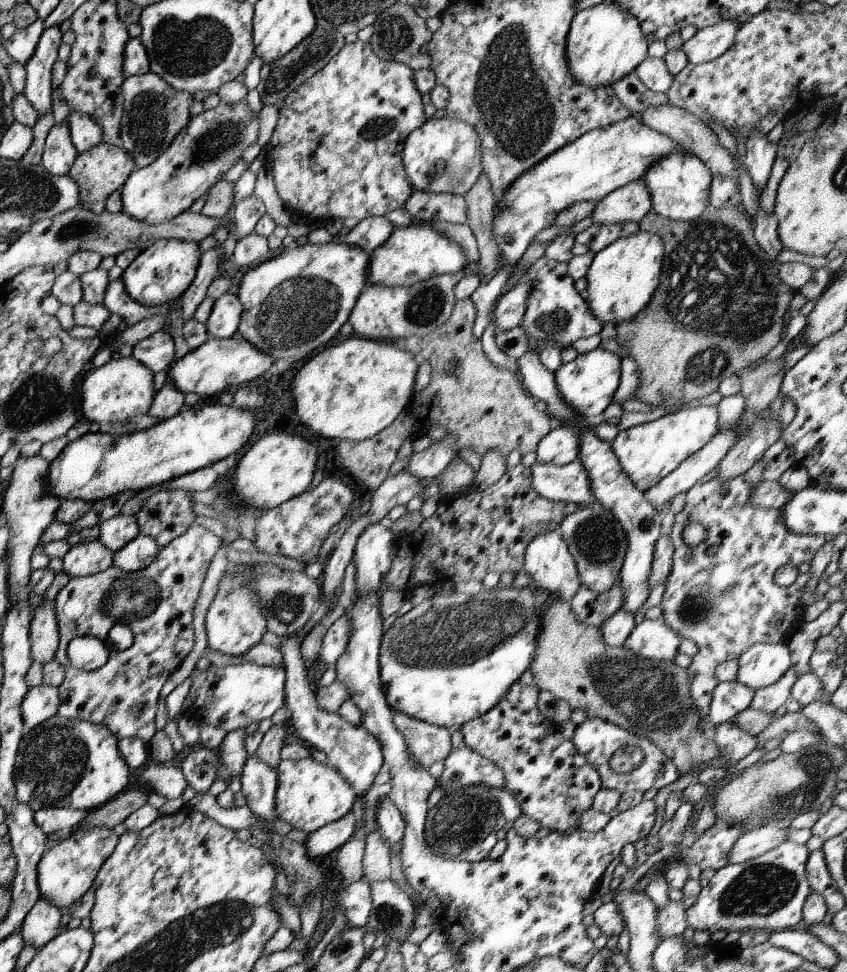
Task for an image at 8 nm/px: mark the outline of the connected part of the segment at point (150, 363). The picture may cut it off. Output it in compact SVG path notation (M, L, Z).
M158 329L132 347L131 357L153 373L166 370L175 360L171 334Z

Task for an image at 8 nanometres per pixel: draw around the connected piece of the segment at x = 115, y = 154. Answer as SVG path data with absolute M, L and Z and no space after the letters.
M100 143L89 151L79 153L72 163L68 176L75 182L79 194L79 203L95 215L104 210L105 200L114 191L120 191L129 174L136 169L129 154L120 146Z

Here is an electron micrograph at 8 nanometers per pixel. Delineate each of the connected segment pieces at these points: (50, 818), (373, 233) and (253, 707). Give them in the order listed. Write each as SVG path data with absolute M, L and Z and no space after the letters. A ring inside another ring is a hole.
M42 806L34 811L33 821L41 832L47 835L56 830L63 830L63 828L71 829L78 822L82 822L87 814L87 811L70 807Z
M384 215L368 217L359 221L353 229L344 230L333 236L332 240L357 246L370 254L375 248L381 247L381 244L391 235L394 227Z
M245 661L219 668L213 665L207 671L195 668L189 677L192 678L192 686L186 698L190 699L190 706L183 715L193 718L198 724L204 722L227 733L244 730L253 722L271 719L273 713L286 704L283 693L286 680L283 664L269 667Z

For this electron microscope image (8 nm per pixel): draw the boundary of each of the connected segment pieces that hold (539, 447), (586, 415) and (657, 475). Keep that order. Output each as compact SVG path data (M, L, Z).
M559 425L536 445L538 464L567 465L578 458L580 428L575 425Z
M599 347L585 354L577 354L575 360L561 364L553 373L554 384L561 401L579 417L592 423L601 417L603 410L612 403L620 382L620 358Z
M715 403L711 406L686 407L653 422L619 431L610 448L627 479L637 490L645 493L661 478L675 470L685 458L692 456L711 440L720 428L717 418Z

